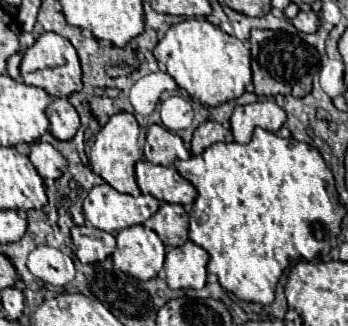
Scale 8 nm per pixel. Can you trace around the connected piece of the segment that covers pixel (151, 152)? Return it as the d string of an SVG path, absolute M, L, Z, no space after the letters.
M153 124L147 128L143 158L153 164L171 166L175 160L189 158L191 153L183 140L167 128Z

